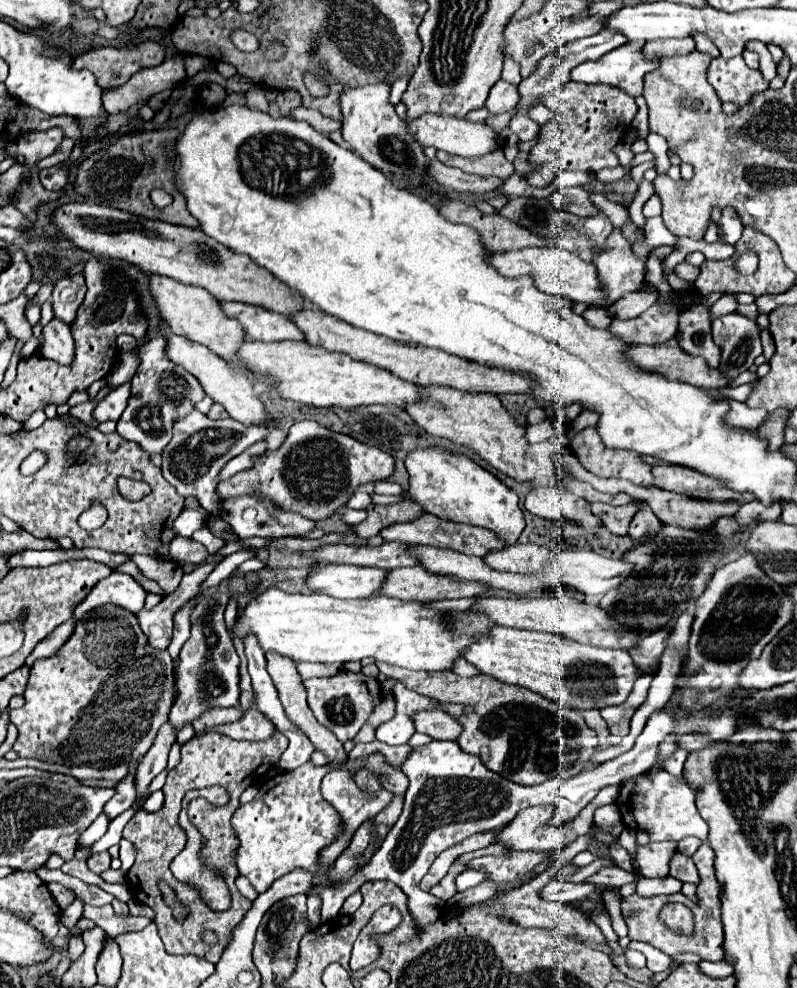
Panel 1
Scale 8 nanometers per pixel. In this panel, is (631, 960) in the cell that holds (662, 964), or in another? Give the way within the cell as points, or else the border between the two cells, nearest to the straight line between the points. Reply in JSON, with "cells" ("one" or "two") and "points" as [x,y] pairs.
{"cells":"two","points":[[628,949],[635,950],[644,954],[644,956],[646,956],[647,958],[647,967]]}

